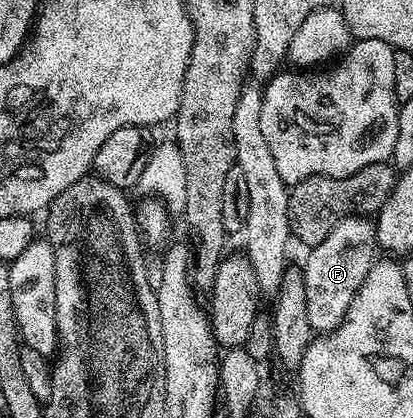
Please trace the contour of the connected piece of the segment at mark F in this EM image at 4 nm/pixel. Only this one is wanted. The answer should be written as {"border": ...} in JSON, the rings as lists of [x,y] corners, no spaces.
{"border":[[[351,215],[340,221],[329,237],[325,237],[325,241],[310,248],[306,254],[307,264],[302,264],[301,270],[305,281],[309,325],[312,332],[326,333],[341,325],[349,305],[353,305],[357,289],[361,289],[361,281],[365,281],[369,269],[375,264],[377,240],[374,222],[361,215]]]}

